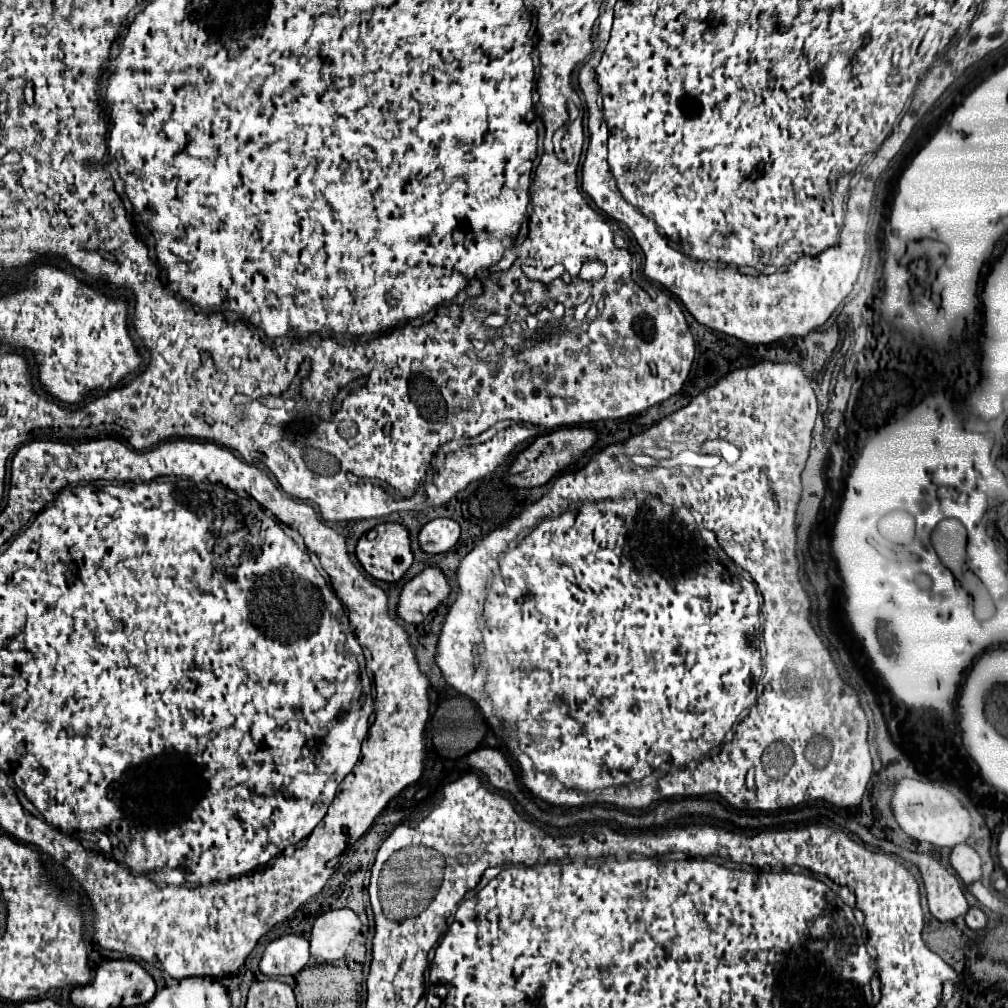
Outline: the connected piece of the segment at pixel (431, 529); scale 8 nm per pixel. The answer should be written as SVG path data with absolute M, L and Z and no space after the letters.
M436 518L428 522L418 536L418 542L424 552L438 554L450 550L460 538L460 524L450 518Z

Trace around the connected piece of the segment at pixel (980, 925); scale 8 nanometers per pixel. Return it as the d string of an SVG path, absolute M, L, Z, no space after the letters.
M970 908L964 918L966 918L966 924L972 930L984 930L986 924L988 924L988 918L986 918L986 914L980 908Z

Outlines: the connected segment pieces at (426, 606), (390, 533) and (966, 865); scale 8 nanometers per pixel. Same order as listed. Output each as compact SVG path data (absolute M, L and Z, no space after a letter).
M428 566L402 588L398 616L406 622L420 624L428 612L438 608L450 596L450 592L452 588L446 574L438 566Z
M398 522L378 524L374 530L374 540L366 534L358 540L356 558L370 576L386 582L398 582L414 562L410 530Z
M958 844L950 854L950 864L954 866L964 884L982 880L982 860L972 846Z

